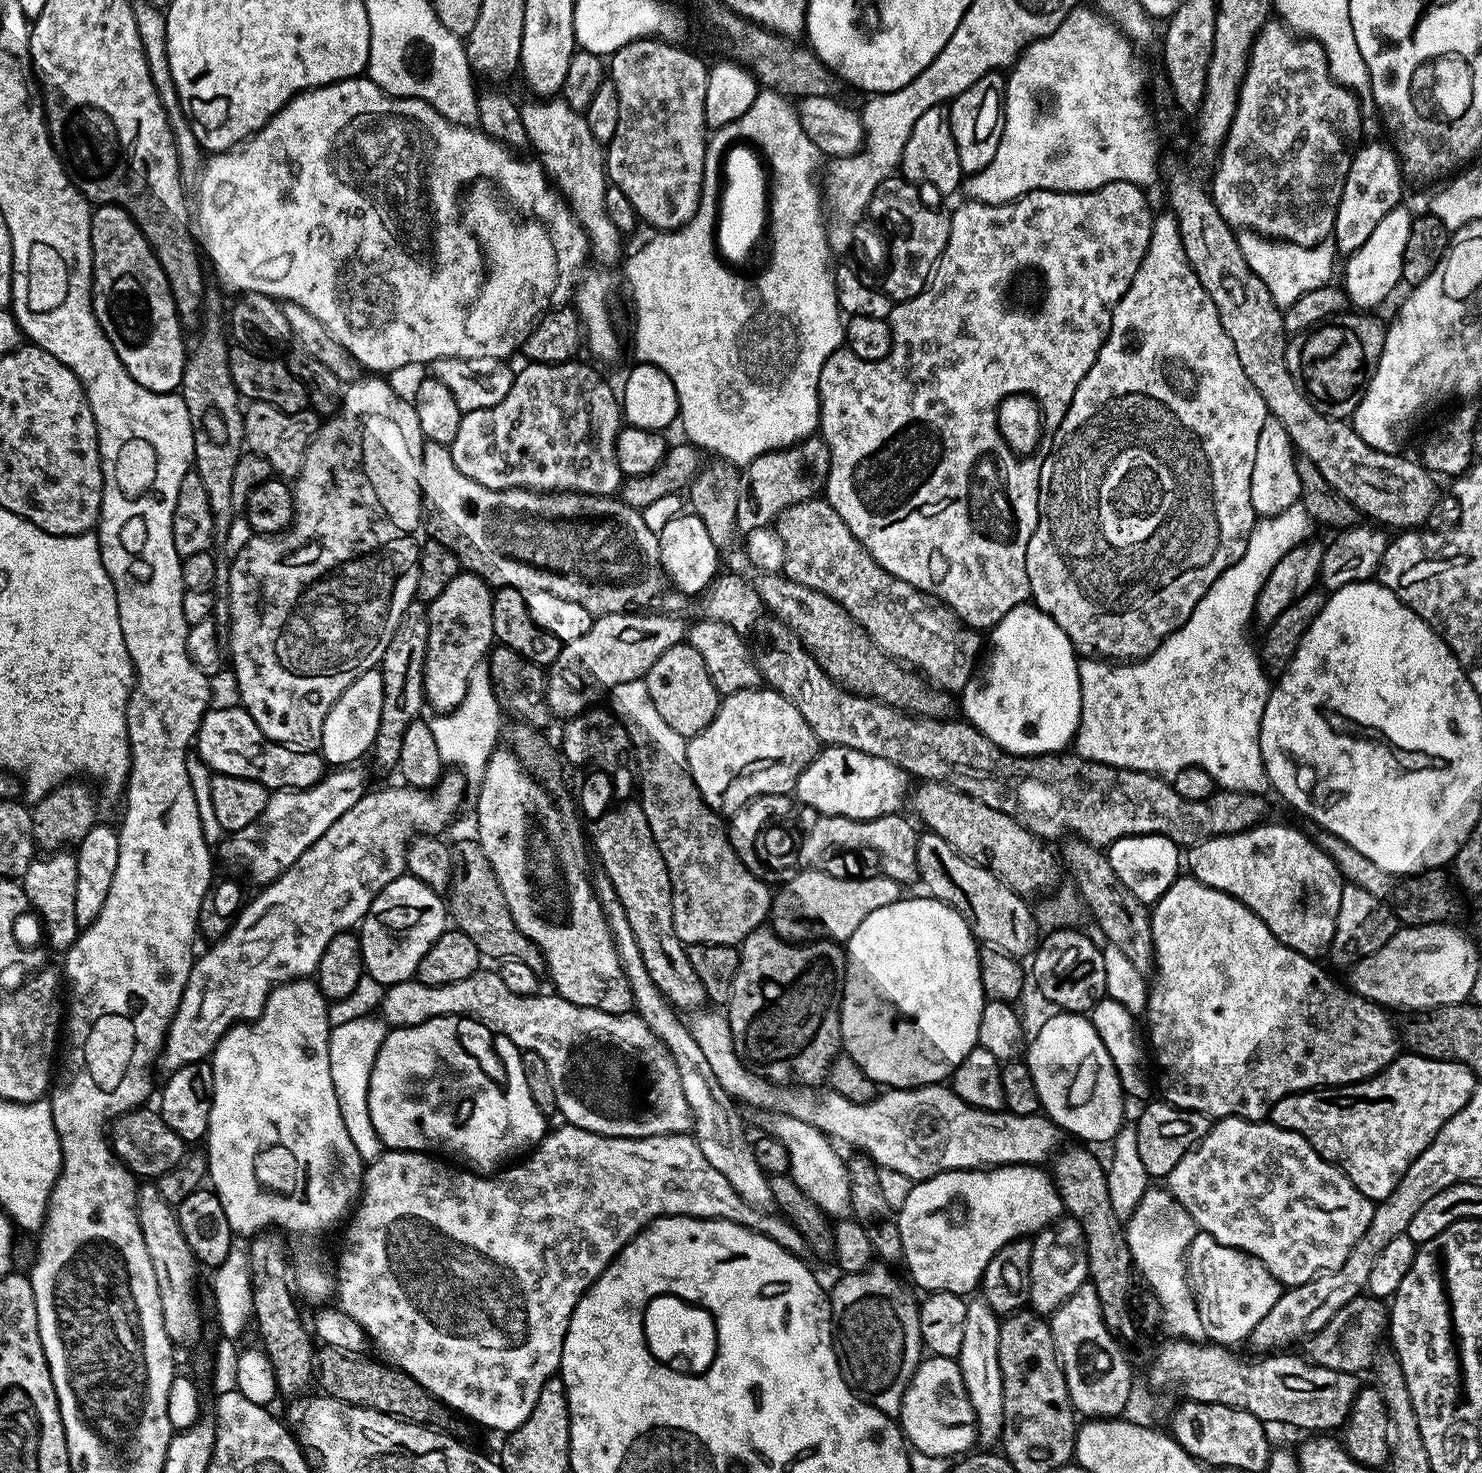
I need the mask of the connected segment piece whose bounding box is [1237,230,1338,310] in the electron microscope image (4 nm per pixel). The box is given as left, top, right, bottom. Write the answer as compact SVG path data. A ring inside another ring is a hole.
M1242 230L1237 233L1239 250L1242 258L1250 266L1254 274L1262 279L1263 284L1270 290L1271 297L1281 310L1292 305L1306 292L1312 292L1331 283L1334 262L1338 253L1333 239L1323 240L1314 247L1298 246L1297 243L1271 240L1256 232Z

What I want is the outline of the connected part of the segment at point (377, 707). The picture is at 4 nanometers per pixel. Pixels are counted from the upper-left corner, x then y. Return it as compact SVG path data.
M376 668L360 675L342 692L323 723L319 751L327 765L350 766L371 751L382 714L382 701L382 676Z

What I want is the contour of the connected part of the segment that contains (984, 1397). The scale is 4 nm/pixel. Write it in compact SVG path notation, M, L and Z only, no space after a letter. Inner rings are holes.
M972 1298L966 1306L965 1331L962 1334L962 1350L958 1363L962 1370L962 1382L970 1398L970 1406L976 1415L976 1435L984 1446L1001 1439L1004 1430L1004 1391L1002 1390L1002 1370L998 1366L998 1334L1001 1317L990 1310L983 1298Z

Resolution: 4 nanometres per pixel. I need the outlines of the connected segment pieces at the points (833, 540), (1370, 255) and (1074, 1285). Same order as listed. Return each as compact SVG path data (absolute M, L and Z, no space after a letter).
M817 498L790 506L776 517L774 530L784 544L783 575L810 590L818 590L838 601L862 625L872 645L885 656L899 660L905 666L911 666L921 673L925 680L949 694L963 693L966 682L977 671L978 661L982 656L981 633L963 624L939 600L925 596L914 586L902 582L902 578L894 578L894 574L887 572L883 564L878 563L866 551L862 542L858 542L858 538L850 534L850 526L842 522L838 510L828 503L827 499Z
M1401 206L1390 210L1378 226L1374 226L1374 234L1366 238L1366 242L1353 256L1347 257L1344 263L1344 282L1342 288L1347 293L1347 303L1356 310L1376 310L1380 303L1401 283L1402 260L1410 236L1413 213Z
M1061 1215L1053 1224L1047 1224L1041 1232L1031 1237L1032 1250L1028 1263L1027 1307L1039 1316L1048 1318L1074 1294L1088 1279L1088 1251L1084 1231L1073 1216Z

